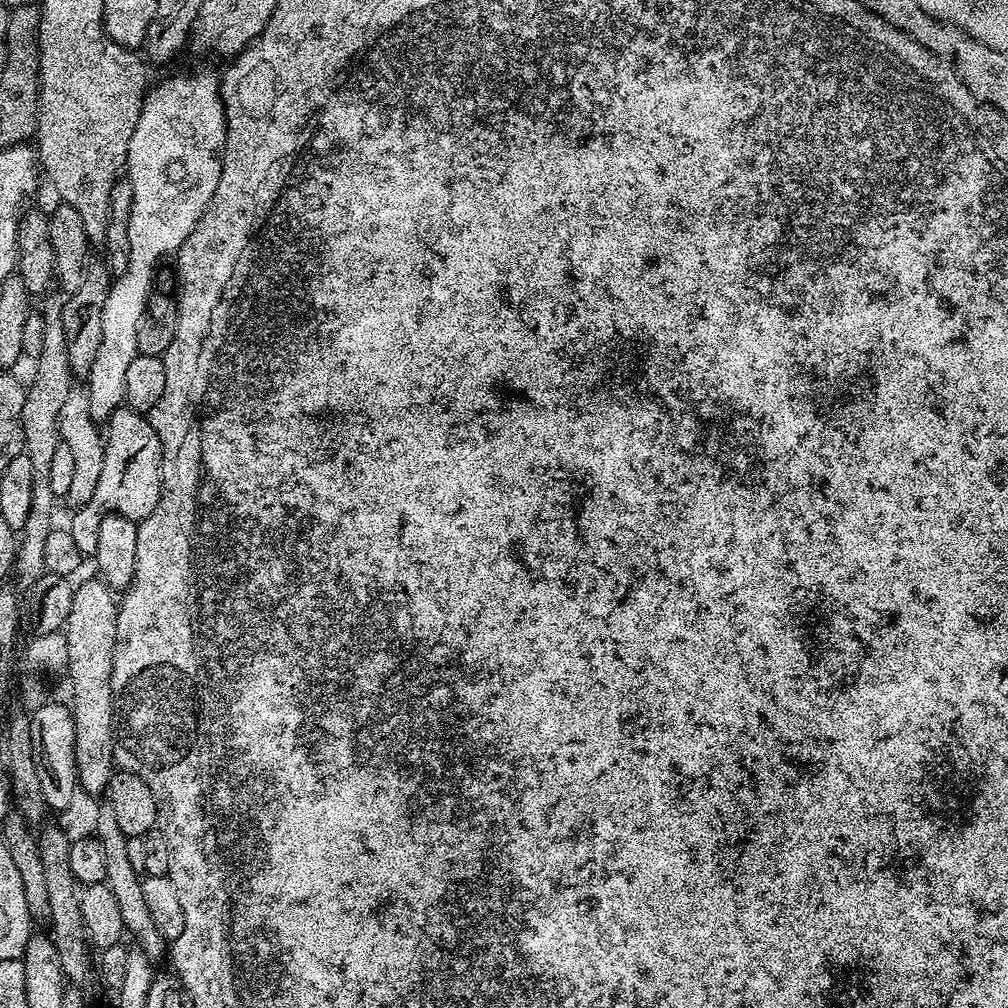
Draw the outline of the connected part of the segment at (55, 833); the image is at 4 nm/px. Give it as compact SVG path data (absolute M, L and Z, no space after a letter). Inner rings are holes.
M48 828L39 833L38 841L42 860L43 873L46 874L47 901L50 902L50 935L54 946L58 950L58 959L62 961L65 981L76 986L84 986L88 975L93 975L94 958L90 953L86 922L82 922L82 902L80 889L82 885L74 878L70 870L70 840L64 837L56 828Z

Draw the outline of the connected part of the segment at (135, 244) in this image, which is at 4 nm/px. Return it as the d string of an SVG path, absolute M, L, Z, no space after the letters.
M188 72L185 76L174 76L170 80L164 80L160 85L149 87L142 106L142 114L138 114L138 126L134 126L134 135L130 138L130 150L128 151L128 162L126 165L126 178L134 190L134 202L130 206L130 262L126 262L126 270L119 278L113 279L108 285L106 294L106 306L102 306L102 342L98 346L98 355L94 358L94 366L90 366L86 377L86 391L88 394L88 406L90 408L90 418L97 422L107 422L114 414L116 408L125 403L126 394L126 369L130 367L130 362L138 354L138 330L144 320L144 311L148 305L148 297L154 291L152 279L156 276L156 267L160 264L163 256L171 257L180 251L182 242L190 238L194 226L202 218L210 198L214 198L214 190L218 190L218 178L220 177L220 161L222 159L222 149L224 147L224 136L228 132L228 123L224 117L224 100L220 96L221 77L212 72Z

